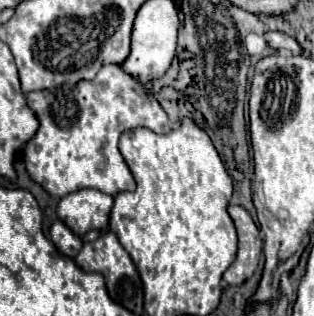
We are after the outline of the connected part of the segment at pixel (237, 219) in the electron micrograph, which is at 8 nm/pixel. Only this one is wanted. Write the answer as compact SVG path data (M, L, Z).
M230 205L228 213L238 231L238 255L234 263L226 269L224 281L228 285L242 285L250 279L258 267L258 259L262 253L262 237L260 229L254 225L248 211L240 205Z

